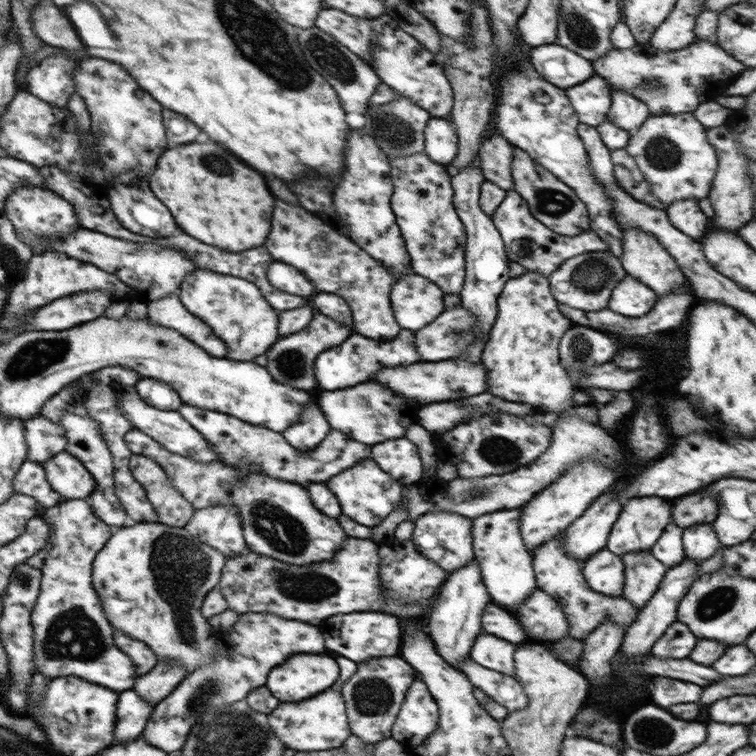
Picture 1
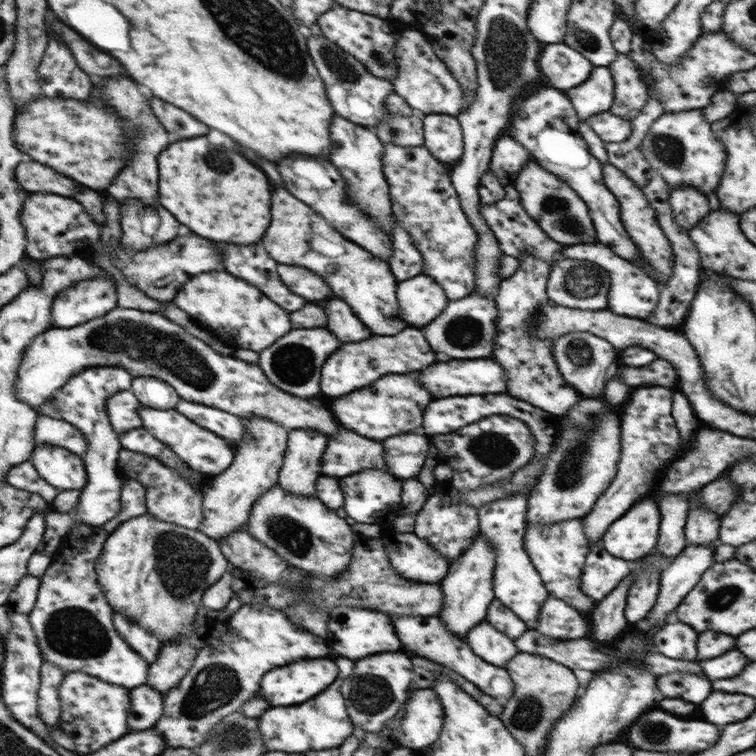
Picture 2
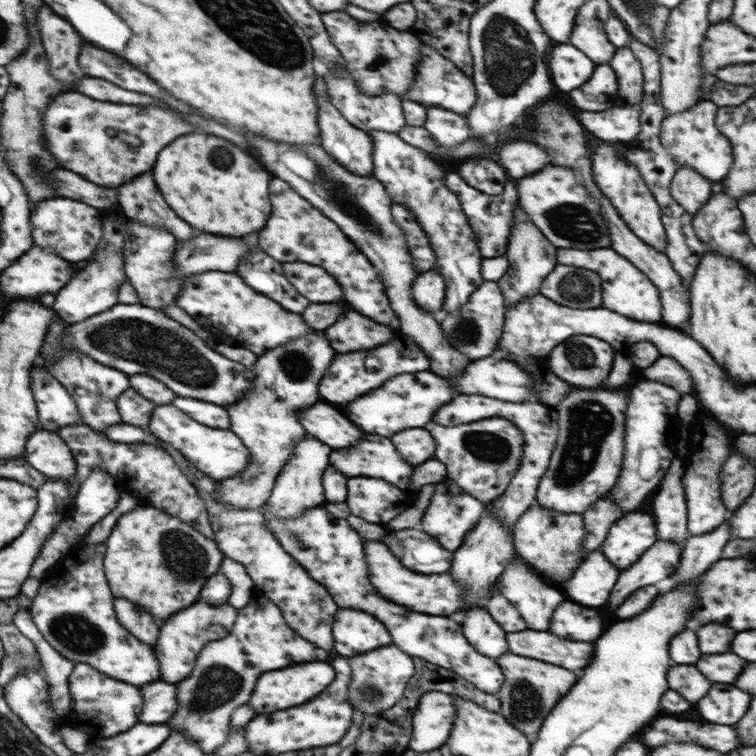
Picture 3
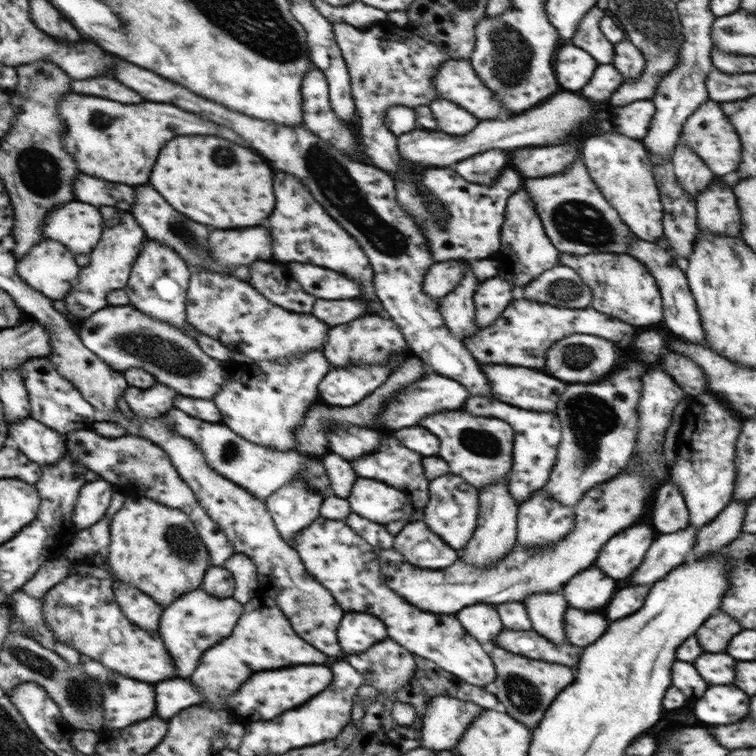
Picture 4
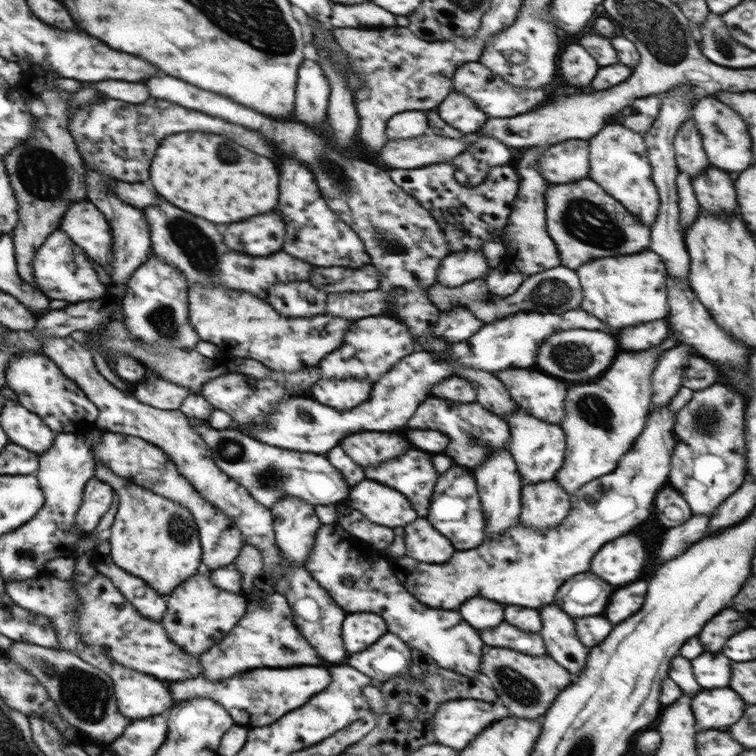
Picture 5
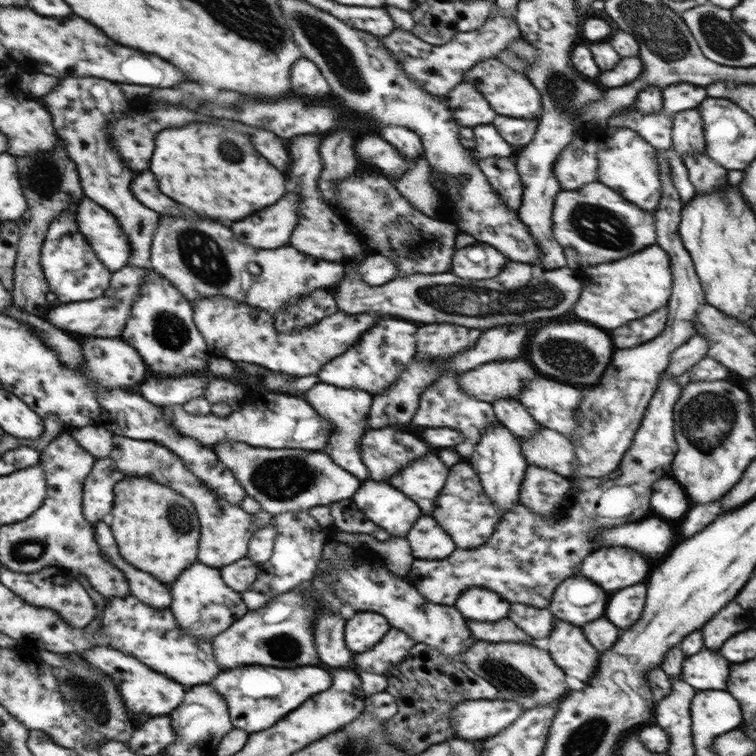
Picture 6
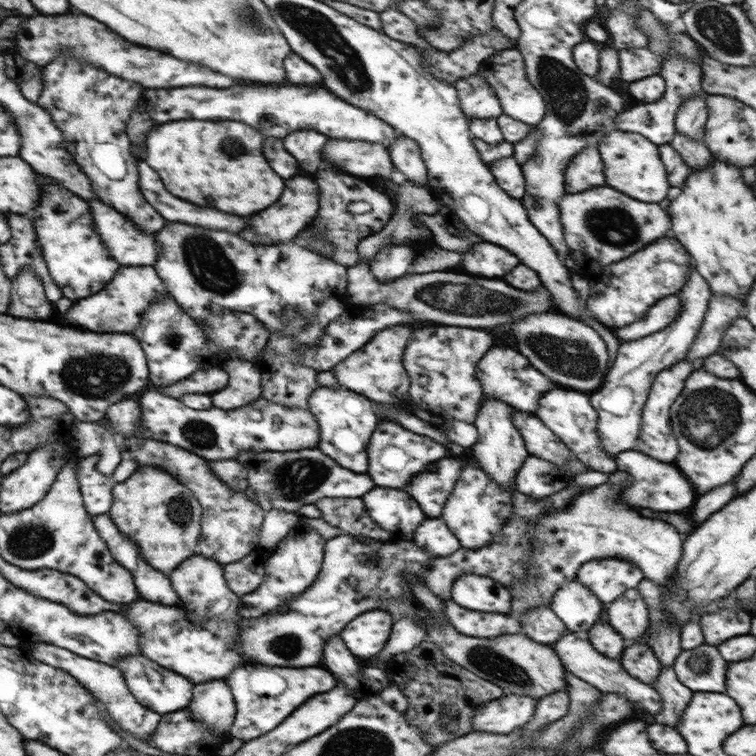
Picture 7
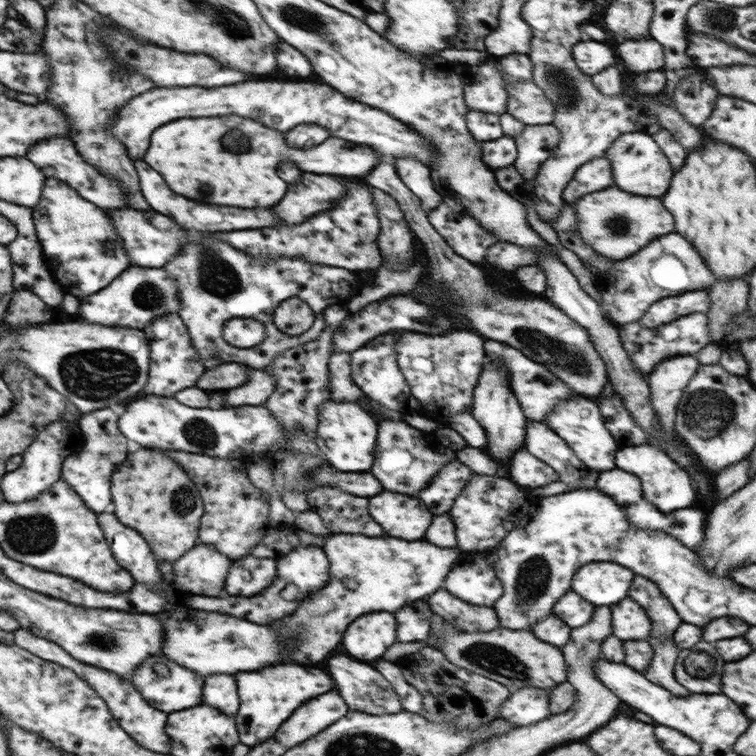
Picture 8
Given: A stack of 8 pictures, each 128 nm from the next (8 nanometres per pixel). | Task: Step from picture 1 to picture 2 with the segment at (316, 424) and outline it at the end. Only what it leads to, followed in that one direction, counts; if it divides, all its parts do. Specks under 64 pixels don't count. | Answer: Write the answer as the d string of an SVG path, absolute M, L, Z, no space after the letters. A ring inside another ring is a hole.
M316 430L289 431L278 481L284 492L298 497L316 497L316 480L322 472L322 456L327 444L326 434L320 434Z

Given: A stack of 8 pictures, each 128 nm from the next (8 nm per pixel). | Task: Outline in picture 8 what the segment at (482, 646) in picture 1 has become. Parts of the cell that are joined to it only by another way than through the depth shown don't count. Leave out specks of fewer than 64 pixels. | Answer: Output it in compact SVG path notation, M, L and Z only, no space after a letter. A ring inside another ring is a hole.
M476 552L466 554L466 558L450 570L445 580L443 588L473 605L492 607L503 595L503 586L494 566Z

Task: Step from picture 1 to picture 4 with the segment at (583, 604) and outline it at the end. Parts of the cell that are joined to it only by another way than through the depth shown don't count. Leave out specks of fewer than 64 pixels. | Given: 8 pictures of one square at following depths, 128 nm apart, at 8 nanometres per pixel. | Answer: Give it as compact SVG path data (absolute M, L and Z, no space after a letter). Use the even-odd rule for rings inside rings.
M542 487L518 508L517 538L522 547L544 547L574 529L573 507L557 502Z

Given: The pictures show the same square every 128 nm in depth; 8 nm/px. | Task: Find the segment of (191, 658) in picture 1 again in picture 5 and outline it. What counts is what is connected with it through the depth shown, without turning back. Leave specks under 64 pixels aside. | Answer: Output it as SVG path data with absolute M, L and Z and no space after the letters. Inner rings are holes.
M110 470L104 472L102 480L116 490L118 494L118 511L114 522L105 534L110 541L110 556L118 567L137 577L142 577L146 584L154 588L163 596L167 596L176 587L182 584L182 581L190 578L198 572L198 566L202 562L202 548L199 540L199 530L194 522L192 513L188 508L178 502L173 502L150 489L144 489L133 481L126 480L118 475L112 474Z

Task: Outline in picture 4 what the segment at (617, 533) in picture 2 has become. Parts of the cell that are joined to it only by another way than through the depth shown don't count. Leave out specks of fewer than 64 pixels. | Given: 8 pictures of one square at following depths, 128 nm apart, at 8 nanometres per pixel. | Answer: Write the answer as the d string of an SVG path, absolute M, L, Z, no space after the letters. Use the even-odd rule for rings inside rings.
M642 522L636 523L636 526L628 526L608 540L595 564L606 576L614 578L617 582L624 581L644 560L646 551L656 535L654 528L650 530Z

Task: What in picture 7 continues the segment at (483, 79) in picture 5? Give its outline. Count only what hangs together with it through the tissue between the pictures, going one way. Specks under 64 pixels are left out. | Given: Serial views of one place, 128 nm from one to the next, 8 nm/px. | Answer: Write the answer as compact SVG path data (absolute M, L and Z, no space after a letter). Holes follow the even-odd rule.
M516 47L502 49L484 59L480 63L477 73L496 91L504 114L524 124L536 126L546 116L546 101L538 89L534 88L527 79L524 60L522 53Z

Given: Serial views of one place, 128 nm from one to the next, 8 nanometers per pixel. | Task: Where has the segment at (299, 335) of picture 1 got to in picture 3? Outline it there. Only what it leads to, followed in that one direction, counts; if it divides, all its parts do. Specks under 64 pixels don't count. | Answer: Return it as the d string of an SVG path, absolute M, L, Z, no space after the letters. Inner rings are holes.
M310 332L296 340L278 345L258 356L257 362L250 368L254 370L254 390L260 398L248 402L248 394L225 409L230 418L230 430L248 447L250 464L248 468L232 478L218 480L218 495L226 507L234 509L261 508L270 497L276 477L286 464L296 444L307 436L304 425L298 421L298 412L310 408L322 400L319 394L319 382L335 358L334 348L321 332Z

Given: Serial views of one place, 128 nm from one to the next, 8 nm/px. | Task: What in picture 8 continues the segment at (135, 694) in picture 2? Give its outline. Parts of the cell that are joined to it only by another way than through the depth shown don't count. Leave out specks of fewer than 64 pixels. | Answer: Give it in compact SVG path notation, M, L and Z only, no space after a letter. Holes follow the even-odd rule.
M282 664L274 668L262 668L256 672L238 672L235 674L238 684L240 710L236 714L236 727L240 743L252 747L272 738L274 732L286 722L292 712L302 706L306 700L320 696L332 690L332 680L326 672L318 668L304 668L296 664Z

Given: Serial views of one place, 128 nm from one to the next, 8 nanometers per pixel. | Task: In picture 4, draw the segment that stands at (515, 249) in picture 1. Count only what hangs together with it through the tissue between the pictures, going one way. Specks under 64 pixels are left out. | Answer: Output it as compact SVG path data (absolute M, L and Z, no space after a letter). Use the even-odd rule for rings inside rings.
M507 166L496 183L490 186L472 184L464 180L450 167L434 167L422 172L398 175L395 180L396 199L398 203L414 217L421 226L435 262L463 259L484 260L498 254L501 248L500 232L505 222L505 210L509 198L521 193L524 176L518 170ZM432 194L434 200L442 202L448 212L445 222L437 222L437 218L426 209L426 196Z

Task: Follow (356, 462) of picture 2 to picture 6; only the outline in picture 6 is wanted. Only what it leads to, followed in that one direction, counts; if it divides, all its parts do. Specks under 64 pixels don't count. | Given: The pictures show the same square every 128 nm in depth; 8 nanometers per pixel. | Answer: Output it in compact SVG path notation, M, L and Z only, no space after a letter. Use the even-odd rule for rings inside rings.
M430 454L424 456L424 460L418 460L416 464L404 468L402 474L390 480L390 484L404 492L406 496L410 496L410 500L418 502L424 514L432 516L436 506L434 498L438 498L440 490L446 484L446 478L448 478L446 464L438 456Z

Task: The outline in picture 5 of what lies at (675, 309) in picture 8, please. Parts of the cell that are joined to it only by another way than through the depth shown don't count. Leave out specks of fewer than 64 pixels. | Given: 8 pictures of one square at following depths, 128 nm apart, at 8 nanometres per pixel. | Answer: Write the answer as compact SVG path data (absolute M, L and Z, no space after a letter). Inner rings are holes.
M667 319L640 323L634 328L622 328L618 334L618 342L622 350L646 350L668 337L670 333Z

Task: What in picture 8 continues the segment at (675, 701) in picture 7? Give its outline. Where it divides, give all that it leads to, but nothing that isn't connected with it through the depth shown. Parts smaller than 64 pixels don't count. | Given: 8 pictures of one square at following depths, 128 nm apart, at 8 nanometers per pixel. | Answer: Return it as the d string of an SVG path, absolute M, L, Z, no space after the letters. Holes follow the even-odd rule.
M666 637L666 639L658 639L656 642L652 642L654 657L650 661L650 666L644 669L643 675L650 680L650 682L656 683L662 688L670 691L676 696L686 697L690 694L687 688L684 688L676 680L675 676L675 664L678 658L678 646L675 644L672 638Z

